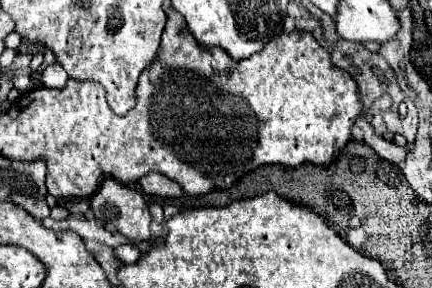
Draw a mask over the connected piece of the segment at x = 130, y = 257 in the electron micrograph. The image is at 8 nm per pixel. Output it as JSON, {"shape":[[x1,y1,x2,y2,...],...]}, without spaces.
{"shape":[[119,245,119,247,113,249,113,253,115,253,115,259,119,259,125,265,135,263,141,257,141,253,135,247,131,247,131,245]]}

